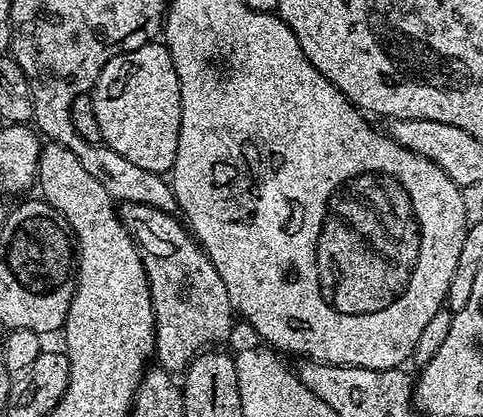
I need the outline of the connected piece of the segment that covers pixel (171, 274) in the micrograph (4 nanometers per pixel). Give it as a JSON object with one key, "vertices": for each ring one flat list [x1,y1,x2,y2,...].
{"vertices":[[129,201,119,206,118,212,140,251,150,283,156,324,155,364,167,373,183,374,197,355,223,346,220,344,232,333,234,310,230,295,226,295,226,283,179,216]]}

